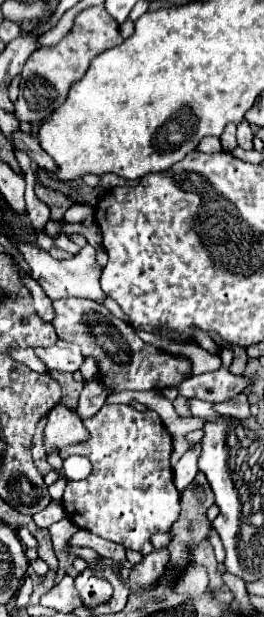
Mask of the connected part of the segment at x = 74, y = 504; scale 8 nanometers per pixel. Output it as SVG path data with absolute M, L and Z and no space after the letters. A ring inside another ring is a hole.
M104 405L96 415L84 419L84 425L92 435L90 441L82 445L74 445L70 449L62 449L62 453L58 453L62 459L70 455L84 455L92 463L92 473L86 479L66 481L66 489L62 497L66 515L80 529L88 529L90 533L102 539L120 543L126 549L134 549L146 555L154 549L150 537L154 533L166 533L180 515L180 491L174 487L172 469L170 469L172 437L156 411L152 409L138 411L132 405Z

